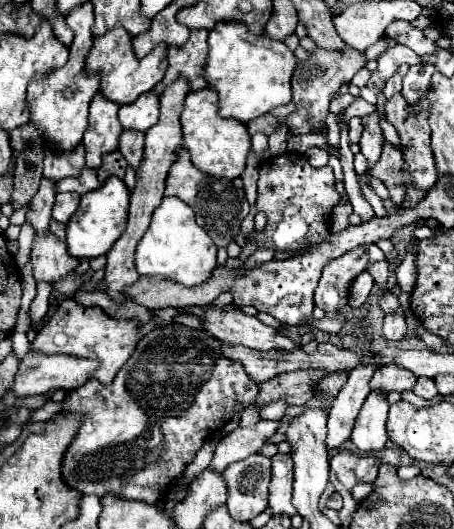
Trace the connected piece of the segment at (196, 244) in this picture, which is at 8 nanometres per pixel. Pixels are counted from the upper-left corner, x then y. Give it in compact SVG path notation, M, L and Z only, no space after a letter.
M165 198L155 208L151 226L137 246L135 264L137 272L143 276L159 274L183 286L197 286L203 284L211 276L211 270L217 266L217 248L209 234L195 222L195 212L191 206L177 198Z

